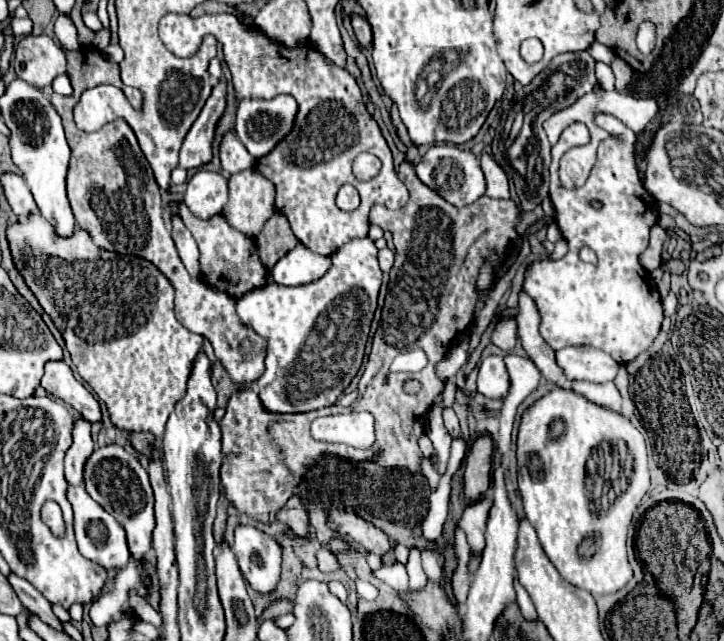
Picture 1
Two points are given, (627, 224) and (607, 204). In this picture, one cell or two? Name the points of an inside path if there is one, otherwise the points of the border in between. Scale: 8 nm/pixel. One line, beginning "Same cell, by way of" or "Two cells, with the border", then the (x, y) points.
Same cell, by way of (614, 217)

